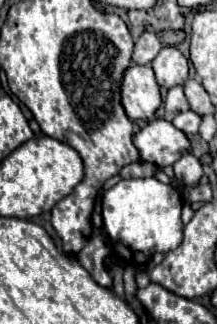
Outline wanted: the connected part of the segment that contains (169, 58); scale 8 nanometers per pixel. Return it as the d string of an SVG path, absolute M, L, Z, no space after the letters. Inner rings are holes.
M165 46L157 58L151 62L157 82L163 88L173 88L185 82L187 72L189 72L189 62L187 58L173 46Z

